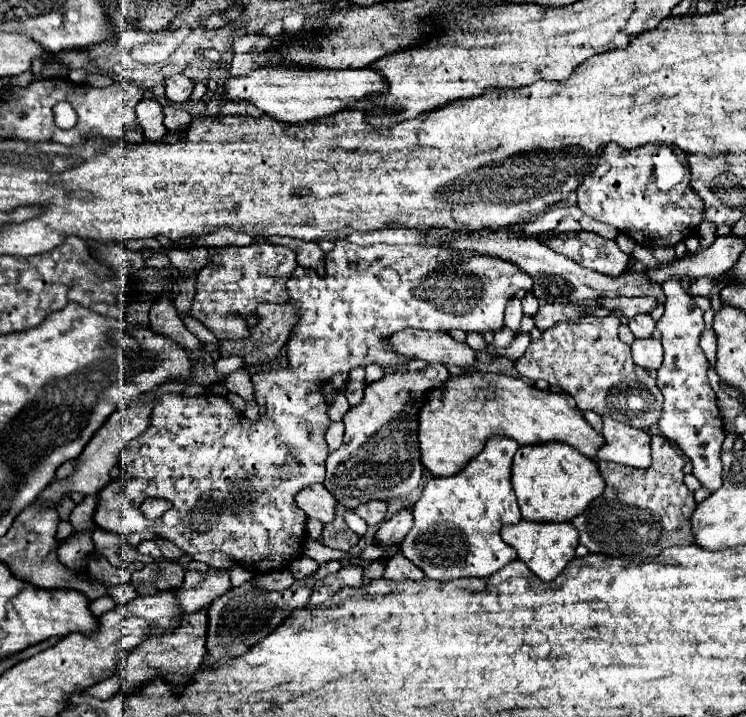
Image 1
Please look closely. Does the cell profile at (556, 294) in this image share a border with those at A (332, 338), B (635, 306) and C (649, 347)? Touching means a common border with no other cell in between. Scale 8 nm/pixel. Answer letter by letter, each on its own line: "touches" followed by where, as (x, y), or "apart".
A: touches (493, 258)
B: touches (629, 296)
C: apart

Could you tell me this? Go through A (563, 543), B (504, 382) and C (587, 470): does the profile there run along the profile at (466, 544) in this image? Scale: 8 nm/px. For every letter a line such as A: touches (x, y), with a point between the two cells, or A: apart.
A: touches (506, 542)
B: touches (478, 454)
C: touches (511, 484)

